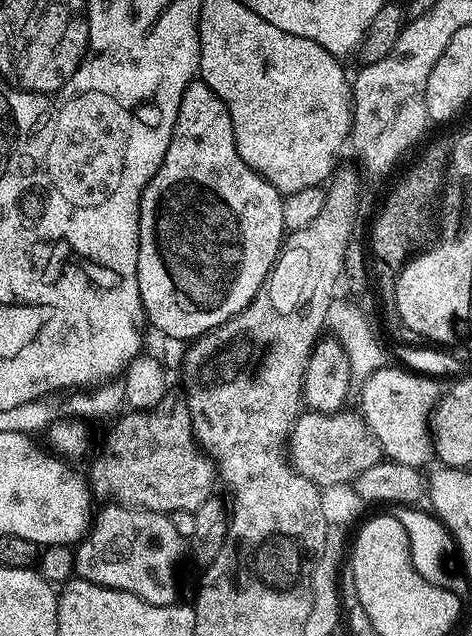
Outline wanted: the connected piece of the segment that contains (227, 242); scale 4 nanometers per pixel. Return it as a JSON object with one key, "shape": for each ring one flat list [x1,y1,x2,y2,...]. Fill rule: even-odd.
{"shape":[[196,78,185,86,185,94,181,94,181,106,177,110,177,122,173,126,173,134,169,142,169,150,165,150,165,158,153,174,153,178,143,187,143,197,139,203,139,253,137,254,137,282,139,283,139,297,143,303,143,316,151,319,153,327,163,336,183,339,193,339,196,333,204,333,219,328,225,321,243,311,254,301,267,275,275,266,279,257,279,250,283,247,285,227,282,220,284,197,272,184,258,172,254,172,249,165,237,154,237,146,233,138,233,122,229,118,229,110,217,94,204,82]]}

